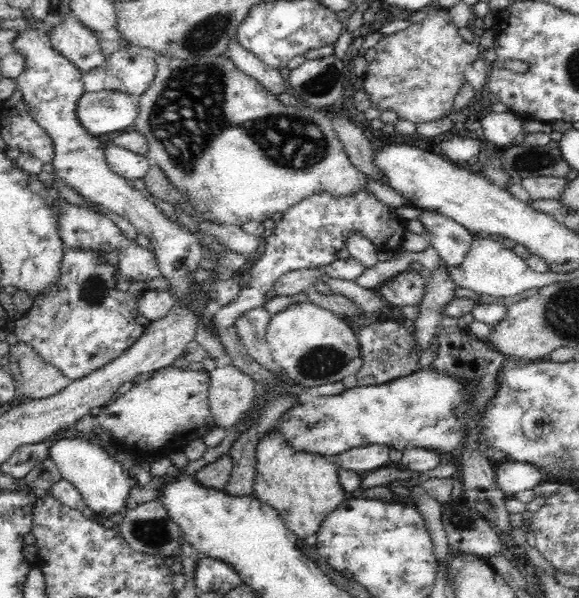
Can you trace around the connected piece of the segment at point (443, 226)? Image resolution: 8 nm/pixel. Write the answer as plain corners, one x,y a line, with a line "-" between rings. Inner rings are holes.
424,211
419,214
418,220
423,222
430,235
430,248
434,248
442,261
448,265
448,269
458,269
470,252
471,235
470,232
456,220
440,214
436,211

